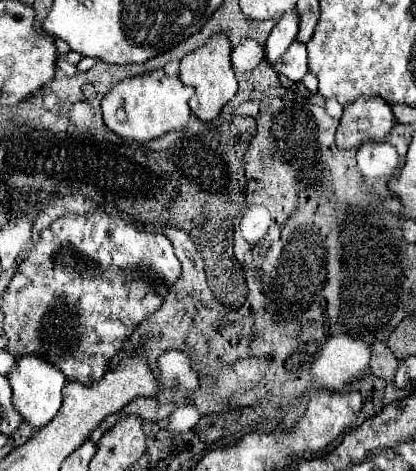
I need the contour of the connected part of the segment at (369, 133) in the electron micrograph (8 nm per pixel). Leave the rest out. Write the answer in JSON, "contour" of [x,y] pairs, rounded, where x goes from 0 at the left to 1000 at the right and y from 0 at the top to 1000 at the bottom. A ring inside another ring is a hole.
{"contour":[[[865,204],[827,225],[808,280],[813,314],[865,314],[880,301],[918,297],[947,268],[938,221],[918,208]]]}

